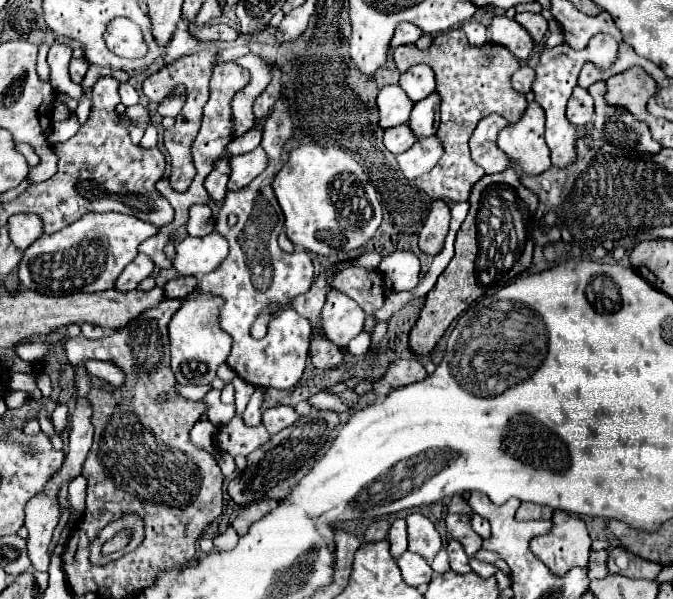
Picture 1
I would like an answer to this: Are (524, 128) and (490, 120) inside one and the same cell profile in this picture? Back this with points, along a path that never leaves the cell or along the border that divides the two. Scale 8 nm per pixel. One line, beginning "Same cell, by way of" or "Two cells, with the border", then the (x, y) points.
Two cells, with the border (508, 124), (499, 131), (497, 145), (501, 151), (507, 154), (511, 165)

